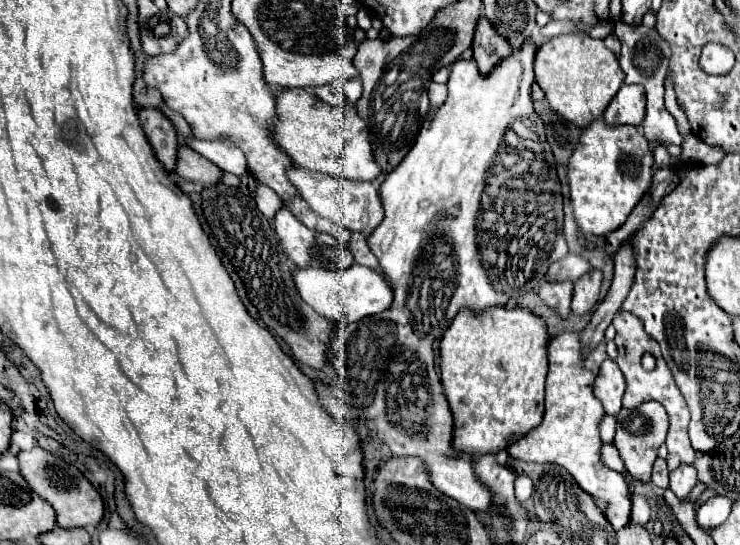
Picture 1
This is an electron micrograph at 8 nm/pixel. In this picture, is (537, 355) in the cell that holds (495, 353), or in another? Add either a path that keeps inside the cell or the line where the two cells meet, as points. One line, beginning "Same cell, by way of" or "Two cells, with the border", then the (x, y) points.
Same cell, by way of (518, 359)

